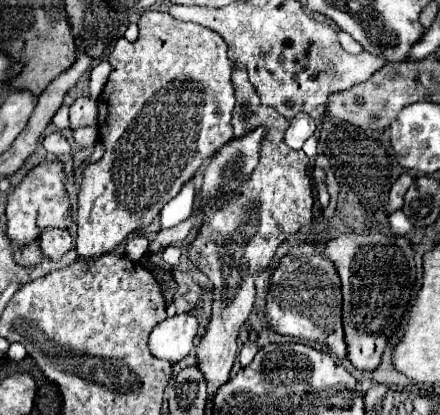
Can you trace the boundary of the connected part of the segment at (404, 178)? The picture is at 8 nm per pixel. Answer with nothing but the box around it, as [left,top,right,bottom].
[386,174,414,214]

